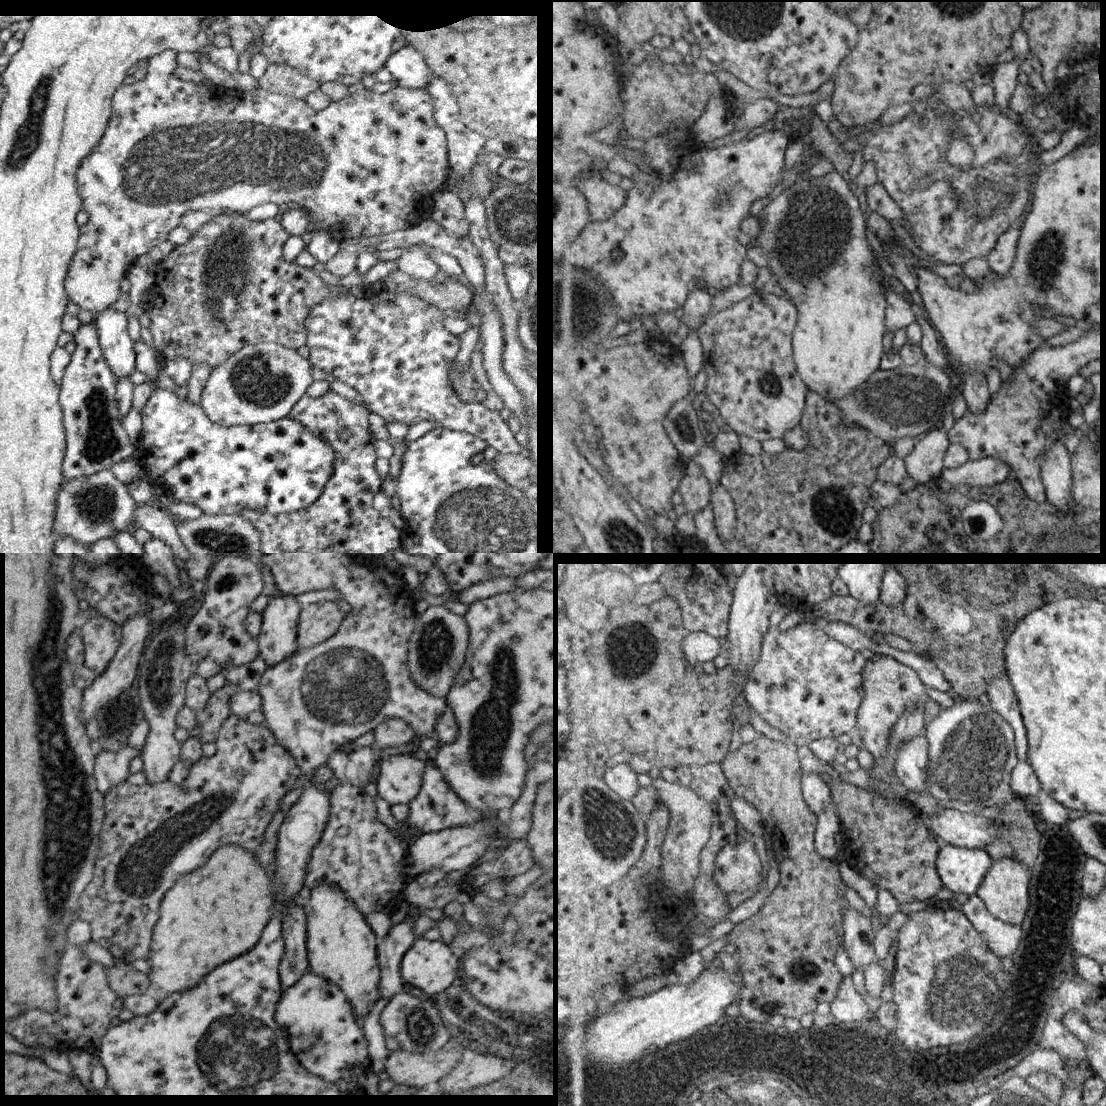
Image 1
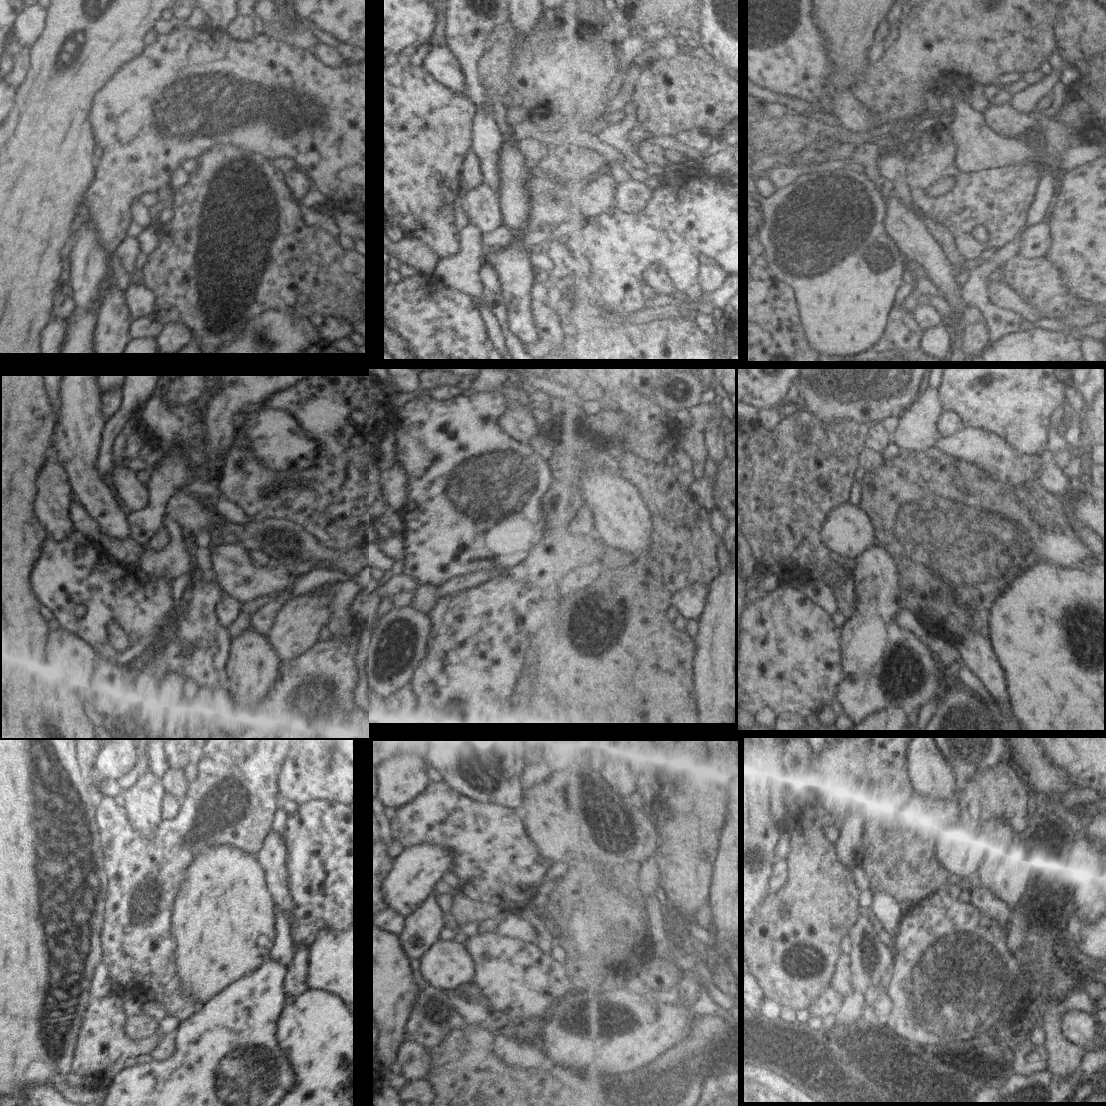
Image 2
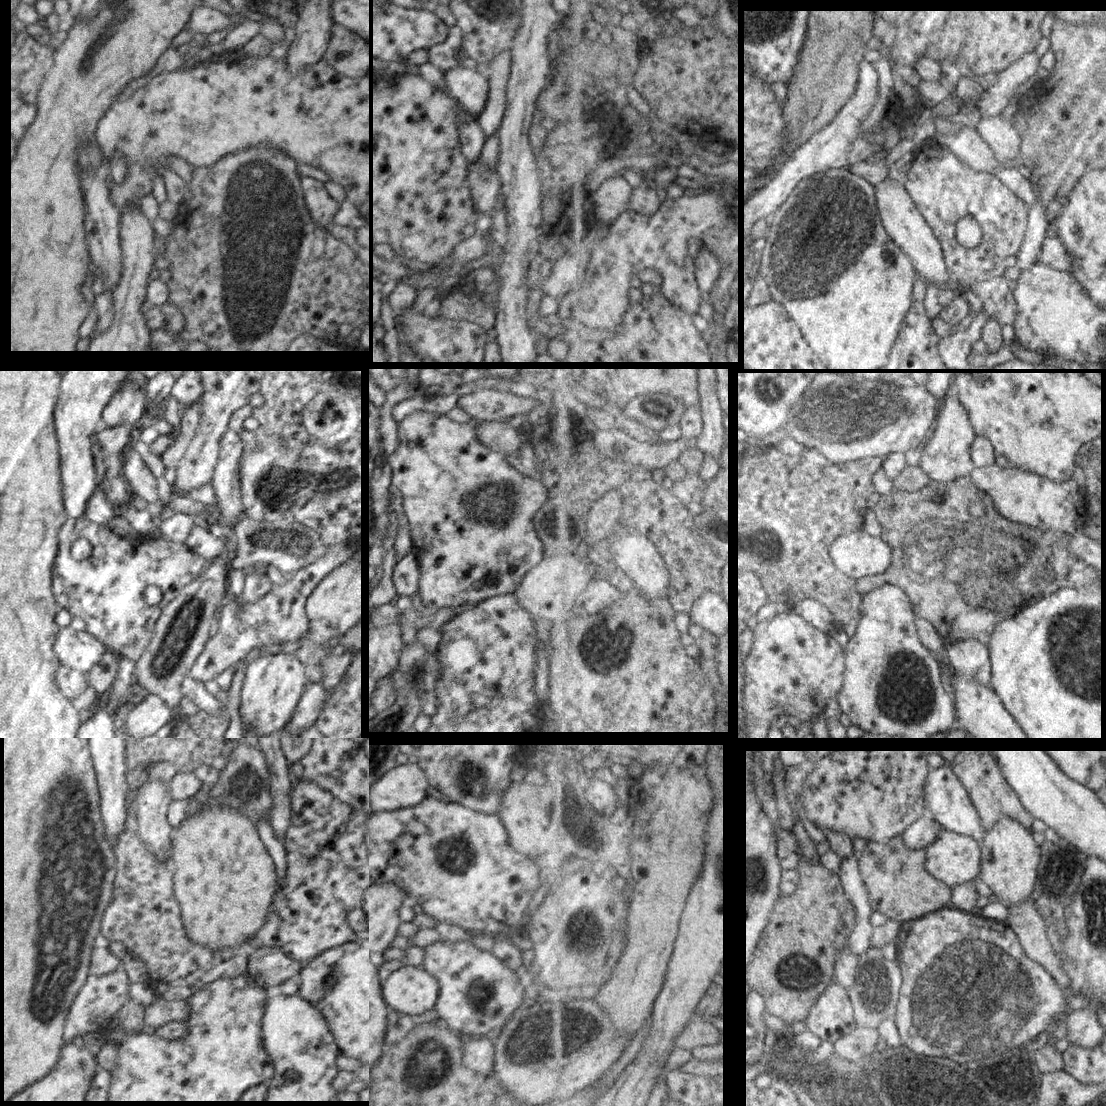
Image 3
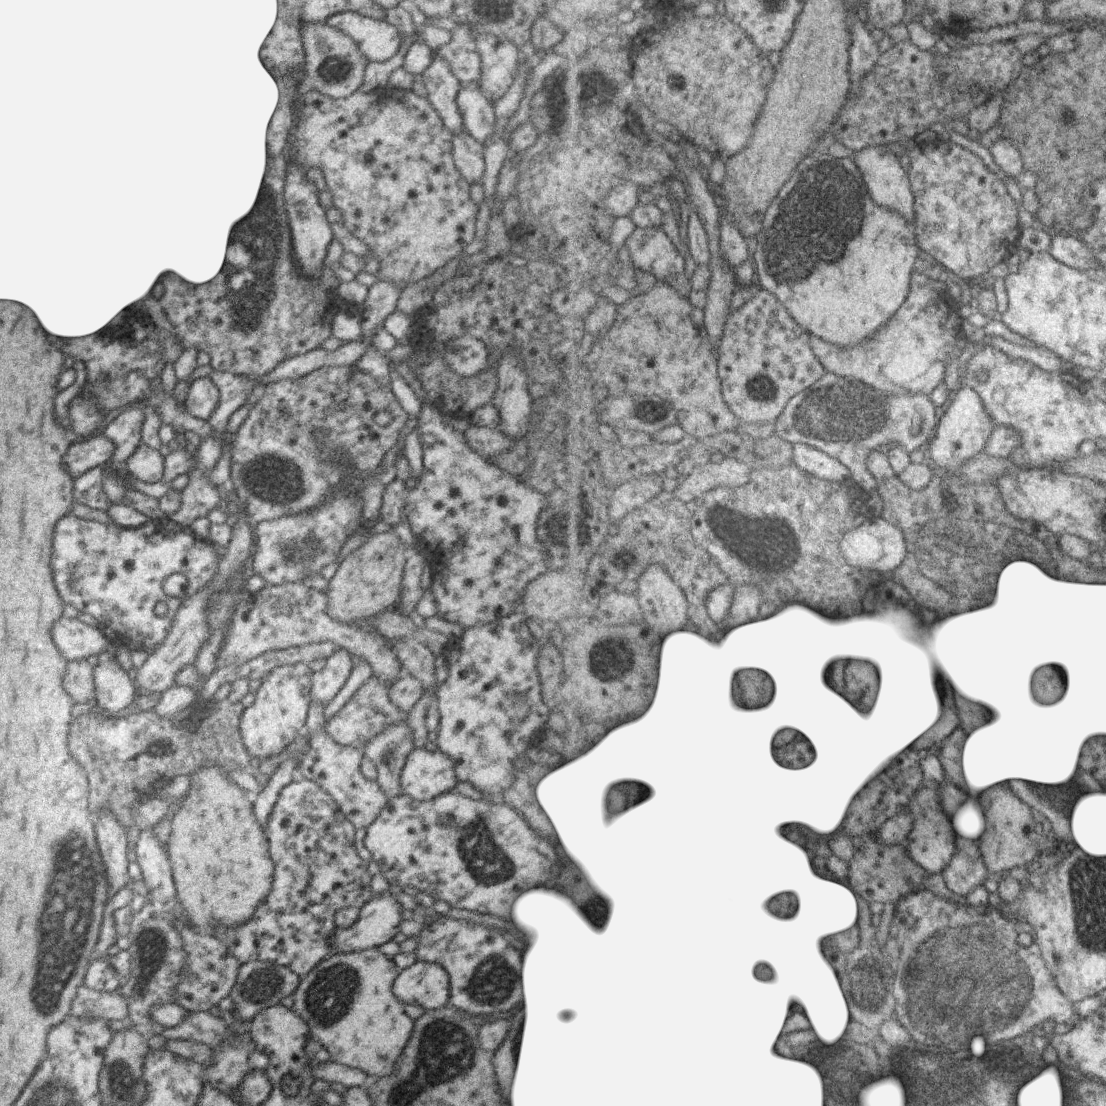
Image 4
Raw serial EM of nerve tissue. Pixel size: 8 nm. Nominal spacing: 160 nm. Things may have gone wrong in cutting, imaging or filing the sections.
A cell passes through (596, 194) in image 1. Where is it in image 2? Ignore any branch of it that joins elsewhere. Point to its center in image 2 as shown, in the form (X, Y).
(633, 196)

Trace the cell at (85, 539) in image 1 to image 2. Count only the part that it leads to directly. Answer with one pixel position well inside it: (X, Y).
(138, 384)

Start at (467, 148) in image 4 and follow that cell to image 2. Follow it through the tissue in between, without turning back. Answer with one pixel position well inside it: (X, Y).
(481, 206)

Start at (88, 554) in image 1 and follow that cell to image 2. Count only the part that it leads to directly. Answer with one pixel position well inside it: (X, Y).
(53, 496)

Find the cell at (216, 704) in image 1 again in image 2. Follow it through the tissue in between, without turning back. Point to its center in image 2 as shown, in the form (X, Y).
(185, 745)

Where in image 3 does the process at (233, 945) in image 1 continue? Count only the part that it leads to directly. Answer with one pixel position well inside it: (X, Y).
(224, 879)

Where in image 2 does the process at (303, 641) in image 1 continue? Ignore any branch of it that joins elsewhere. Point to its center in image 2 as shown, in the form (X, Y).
(296, 628)

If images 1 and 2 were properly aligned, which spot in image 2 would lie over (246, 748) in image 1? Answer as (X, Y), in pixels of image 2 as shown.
(228, 762)

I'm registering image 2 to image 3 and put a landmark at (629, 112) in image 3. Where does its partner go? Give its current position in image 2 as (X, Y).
(624, 119)

